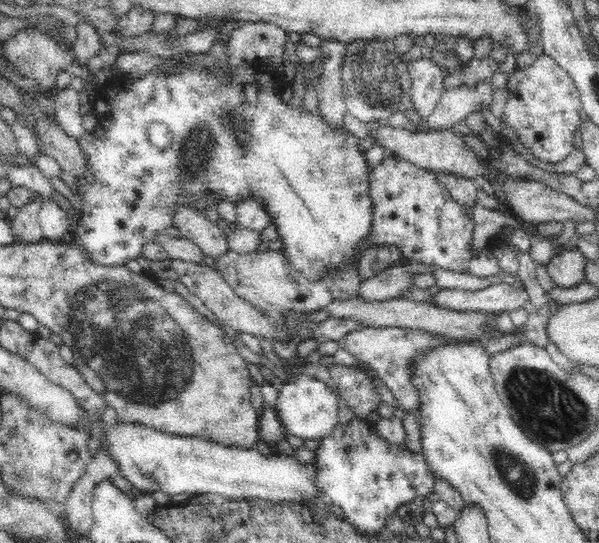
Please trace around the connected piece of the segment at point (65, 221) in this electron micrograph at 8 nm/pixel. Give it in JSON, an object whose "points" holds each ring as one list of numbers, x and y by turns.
{"points":[[43,199,39,223,47,241,58,241,66,230,73,228,72,215,66,214,52,199]]}

